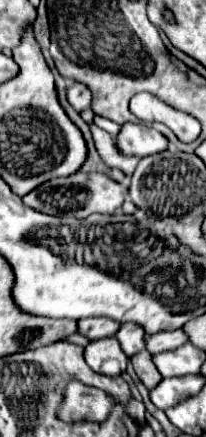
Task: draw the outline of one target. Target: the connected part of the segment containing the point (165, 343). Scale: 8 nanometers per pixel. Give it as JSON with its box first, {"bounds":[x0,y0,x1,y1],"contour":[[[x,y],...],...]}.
{"bounds":[146,329,188,355],"contour":[[[176,329],[176,331],[162,331],[162,333],[154,333],[154,335],[148,335],[146,337],[146,349],[156,355],[156,353],[162,353],[162,351],[170,351],[170,349],[176,349],[180,345],[184,345],[188,341],[186,333],[182,329]]]}

